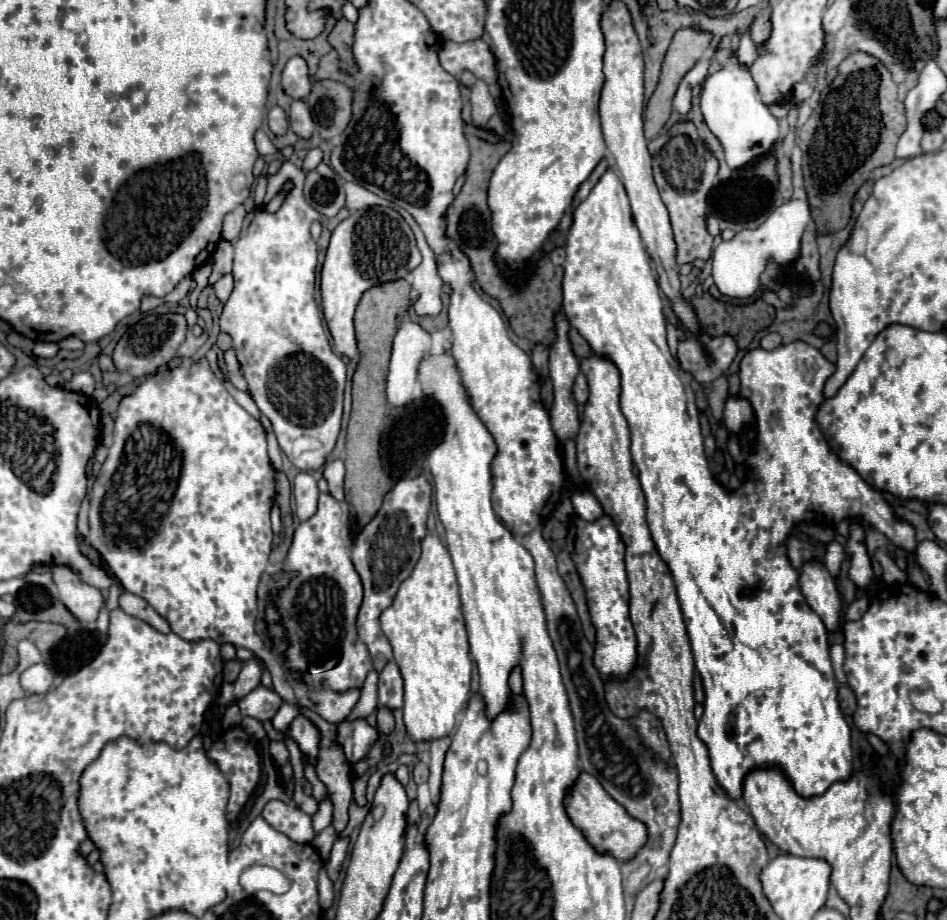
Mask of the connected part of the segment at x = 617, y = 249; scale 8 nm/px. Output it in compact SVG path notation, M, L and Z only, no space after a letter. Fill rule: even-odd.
M608 167L608 171L600 177L600 181L594 185L594 189L590 191L590 195L574 209L572 213L572 225L568 231L568 237L565 245L566 263L564 263L564 281L562 281L562 289L564 289L564 303L562 309L570 321L572 327L576 327L580 331L580 335L590 343L592 351L596 355L604 355L608 357L618 369L620 369L620 381L622 381L622 393L620 393L620 409L630 425L632 431L632 459L634 465L638 469L638 479L646 497L646 521L652 533L652 539L656 543L656 549L660 553L660 557L666 561L666 565L672 571L676 589L678 589L678 601L682 607L682 615L684 615L684 623L688 629L688 637L690 637L690 645L692 645L692 653L694 653L694 661L696 661L696 669L702 677L704 683L704 691L706 691L706 701L704 701L704 715L698 721L698 737L702 739L702 743L708 747L710 753L710 765L714 771L714 777L718 781L718 785L726 791L726 795L730 799L742 799L742 785L744 779L750 771L754 769L780 769L792 783L794 791L800 797L814 797L814 795L822 795L832 783L836 781L848 781L854 773L852 761L852 745L850 745L850 727L840 711L840 703L838 703L838 683L832 671L832 663L830 663L830 655L828 655L828 631L822 623L822 619L808 607L806 599L800 593L798 587L798 571L792 569L788 557L786 557L786 547L784 541L790 535L790 529L794 527L796 521L802 521L808 517L810 522L816 524L816 517L819 523L834 523L838 524L842 519L848 519L852 515L862 515L870 525L874 525L880 533L884 533L896 547L906 549L908 553L914 555L916 551L916 539L914 539L914 527L906 521L898 521L892 515L890 505L882 499L882 495L870 487L848 463L844 463L828 445L824 433L820 431L818 423L816 423L816 413L824 401L822 397L822 389L826 379L834 373L834 363L830 363L828 359L822 357L822 353L814 347L810 347L804 341L792 341L786 345L780 345L772 351L766 349L754 349L748 351L740 363L740 397L746 397L752 403L752 409L756 413L756 427L758 427L758 437L756 437L756 447L746 447L750 457L747 458L747 464L750 471L747 473L747 480L742 483L740 489L736 491L726 491L722 485L718 485L712 479L712 473L708 469L706 463L706 455L704 455L704 437L701 433L699 416L700 411L695 403L695 393L690 387L690 377L680 369L680 365L676 363L676 359L672 357L668 343L666 343L666 323L664 323L664 305L660 299L660 291L656 285L656 279L652 275L652 267L650 267L650 257L642 245L640 233L632 221L632 213L630 213L630 203L624 191L622 181L618 179L616 171L612 167ZM750 585L758 585L758 593L754 593L754 597L746 597L746 589L750 589Z

